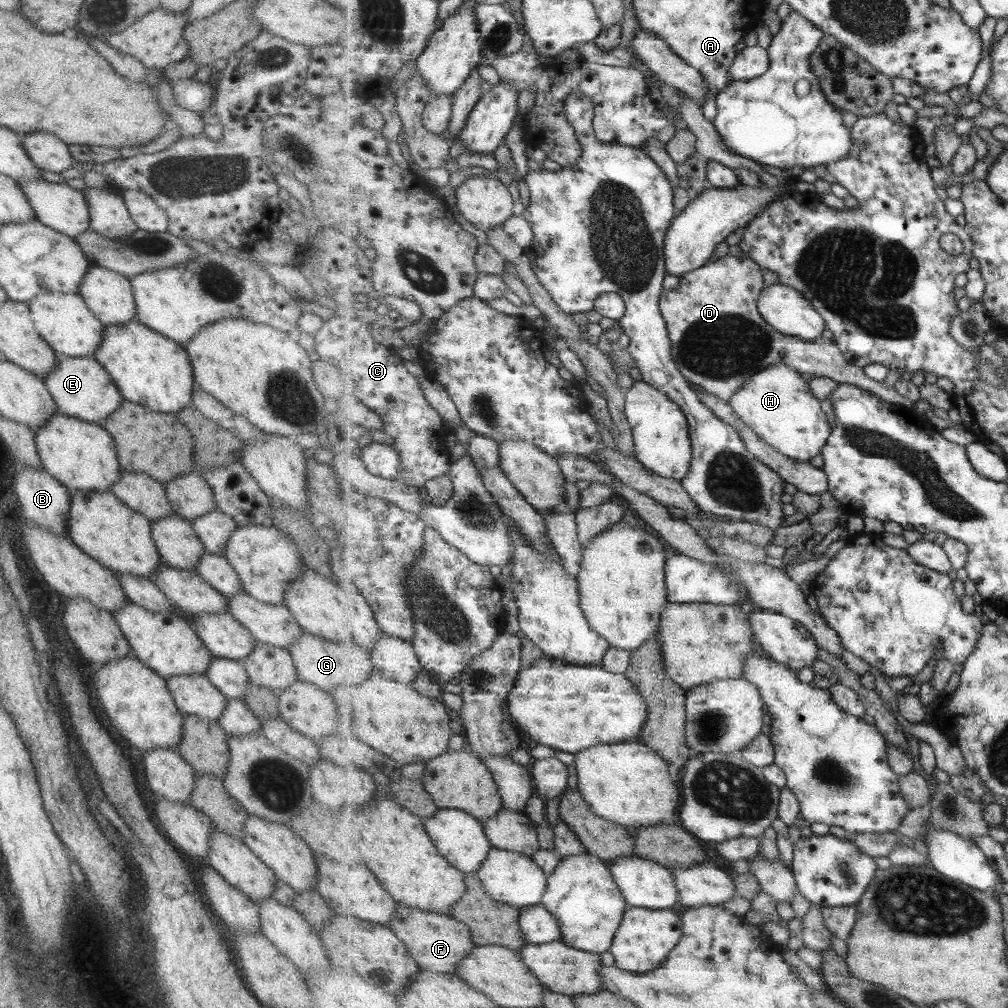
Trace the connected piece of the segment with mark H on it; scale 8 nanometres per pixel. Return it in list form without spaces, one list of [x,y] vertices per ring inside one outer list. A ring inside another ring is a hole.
[[[773,364],[751,376],[729,400],[735,412],[775,450],[785,456],[811,462],[822,454],[835,424],[823,410],[823,401],[813,396],[809,377],[789,364]]]

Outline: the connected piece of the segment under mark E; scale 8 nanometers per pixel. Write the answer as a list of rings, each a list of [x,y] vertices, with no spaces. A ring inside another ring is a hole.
[[[59,356],[57,368],[43,376],[43,383],[51,395],[58,412],[87,422],[101,425],[115,412],[124,398],[111,380],[109,373],[93,357]]]

